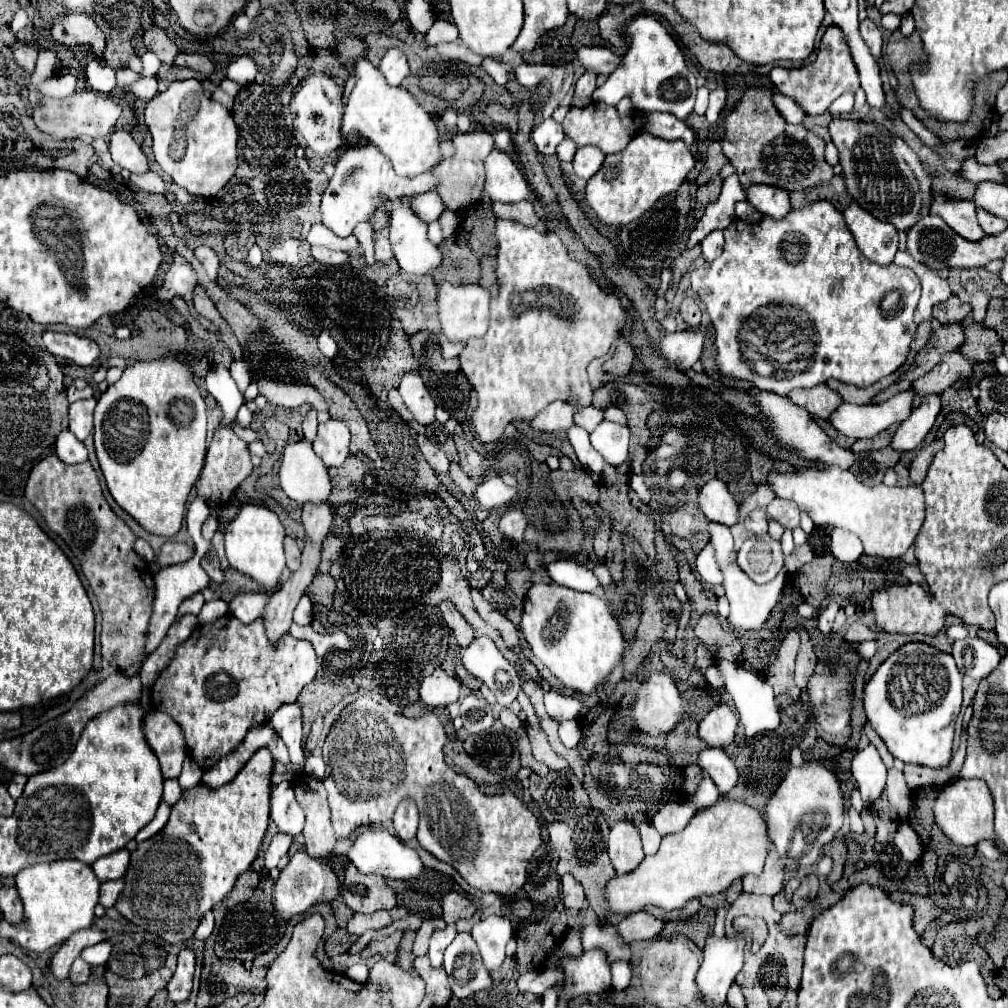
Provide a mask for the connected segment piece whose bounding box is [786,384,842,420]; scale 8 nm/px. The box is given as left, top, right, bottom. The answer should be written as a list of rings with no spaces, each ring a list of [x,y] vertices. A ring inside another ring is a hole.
[[[818,384],[814,388],[800,388],[800,390],[792,390],[786,394],[796,406],[806,408],[812,416],[818,418],[830,418],[830,412],[834,412],[834,408],[838,408],[838,404],[842,404],[842,398],[838,396],[838,392],[830,390],[826,384]]]

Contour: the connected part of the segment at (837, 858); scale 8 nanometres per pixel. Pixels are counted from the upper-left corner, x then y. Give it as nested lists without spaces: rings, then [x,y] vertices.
[[[830,842],[824,846],[824,854],[832,856],[832,860],[834,860],[832,872],[826,878],[826,882],[832,886],[842,876],[842,868],[844,868],[844,860],[846,860],[846,846],[844,846],[844,842]]]

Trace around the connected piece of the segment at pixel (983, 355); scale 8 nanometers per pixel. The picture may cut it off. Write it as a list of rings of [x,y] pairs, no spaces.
[[[970,314],[962,320],[962,328],[964,328],[964,342],[958,350],[970,362],[986,362],[992,360],[992,356],[1002,354],[1002,340],[998,338],[998,334],[986,328],[984,324],[974,322]]]

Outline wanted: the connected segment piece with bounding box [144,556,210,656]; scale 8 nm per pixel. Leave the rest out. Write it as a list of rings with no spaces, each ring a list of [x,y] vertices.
[[[194,556],[192,560],[188,560],[186,564],[178,564],[178,566],[172,566],[172,568],[162,568],[156,578],[154,578],[154,608],[152,608],[152,618],[150,618],[150,630],[148,630],[148,642],[144,646],[144,654],[150,656],[158,646],[160,642],[164,640],[170,624],[174,622],[176,618],[176,612],[178,612],[178,606],[186,600],[186,598],[192,598],[194,594],[202,592],[204,588],[210,586],[210,578],[208,574],[202,570],[200,566],[200,558]]]

